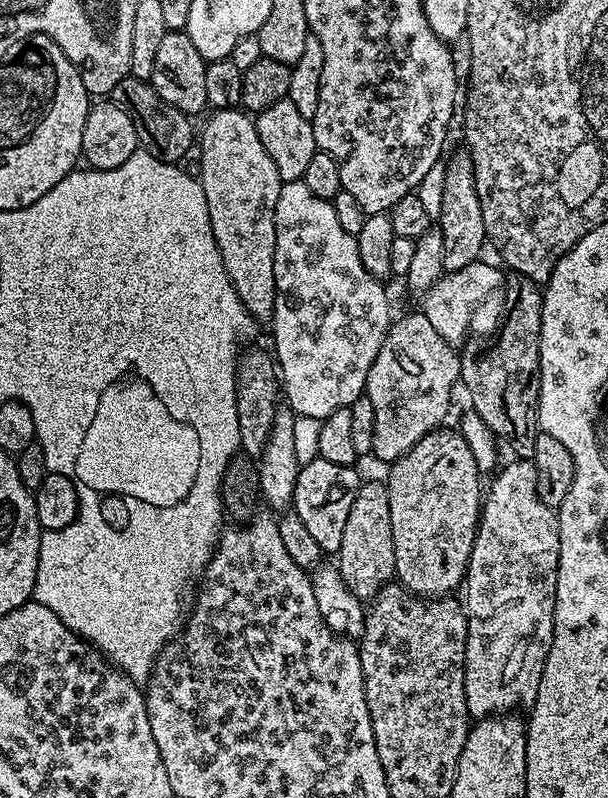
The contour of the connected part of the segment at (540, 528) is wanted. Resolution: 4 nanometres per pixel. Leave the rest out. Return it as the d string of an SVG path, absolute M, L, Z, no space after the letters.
M510 459L504 469L491 477L492 485L487 485L486 495L482 500L480 523L476 525L474 546L470 550L470 562L466 577L468 600L468 633L466 634L466 654L464 655L464 697L468 707L469 717L473 721L483 720L497 714L512 714L516 708L527 709L536 700L538 682L542 682L542 670L546 666L546 658L550 654L552 635L554 634L554 606L556 605L556 583L558 582L558 550L560 549L560 535L558 534L558 516L552 507L542 502L538 494L538 474L531 459Z

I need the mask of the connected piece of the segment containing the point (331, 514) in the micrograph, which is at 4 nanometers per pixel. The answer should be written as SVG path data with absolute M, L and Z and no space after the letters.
M317 458L303 465L297 474L291 507L295 509L298 518L306 526L307 533L318 542L324 554L339 553L342 546L346 517L350 514L350 506L354 506L354 494L358 494L362 483L362 477L356 470L350 464L326 462Z

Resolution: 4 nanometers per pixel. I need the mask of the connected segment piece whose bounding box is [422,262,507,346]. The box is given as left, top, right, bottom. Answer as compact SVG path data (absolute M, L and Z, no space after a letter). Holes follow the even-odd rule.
M477 262L470 266L462 266L462 270L449 272L436 281L436 287L427 293L428 300L422 308L422 314L430 318L430 326L446 338L446 342L453 346L460 346L465 343L464 339L468 336L468 331L472 328L472 315L476 312L479 304L484 304L496 292L496 310L498 315L505 315L507 284L506 274L495 268L492 264ZM461 343L461 344L460 344Z

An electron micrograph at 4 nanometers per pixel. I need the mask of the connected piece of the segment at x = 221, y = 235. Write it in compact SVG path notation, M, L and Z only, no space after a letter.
M232 107L211 114L204 124L204 133L198 136L198 179L206 194L214 242L218 242L224 269L238 298L242 298L242 306L257 321L268 322L272 319L276 297L276 207L282 183L278 166L266 154L266 146L258 138L256 121L247 111Z

